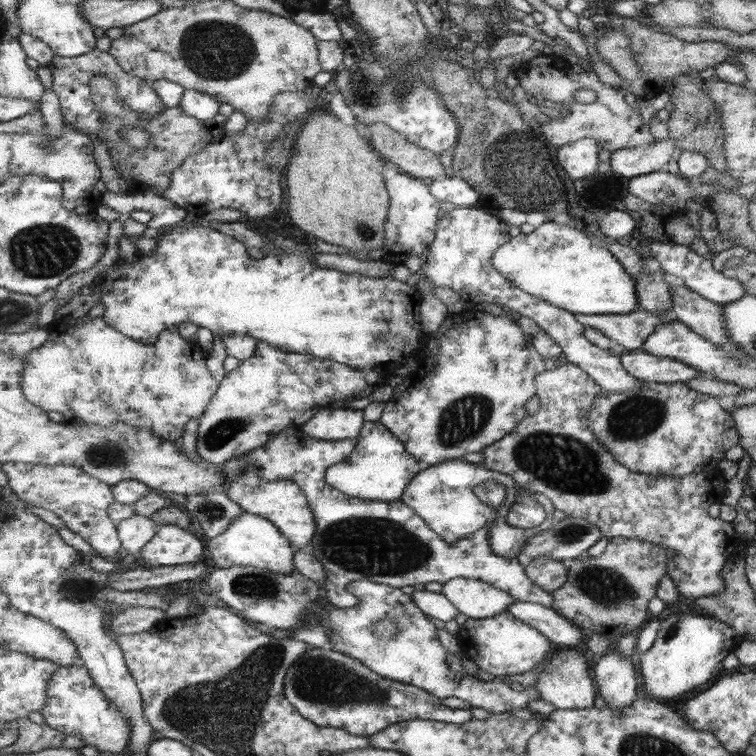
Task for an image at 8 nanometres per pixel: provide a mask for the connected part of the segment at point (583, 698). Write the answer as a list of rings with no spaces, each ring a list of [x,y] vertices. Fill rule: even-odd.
[[[557,648],[553,658],[540,665],[537,684],[542,700],[551,703],[555,709],[584,710],[595,706],[595,698],[600,696],[600,690],[595,688],[595,680],[589,672],[589,662],[585,649]]]

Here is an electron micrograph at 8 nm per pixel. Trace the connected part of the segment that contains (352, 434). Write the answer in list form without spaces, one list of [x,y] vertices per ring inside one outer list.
[[[325,409],[301,428],[305,434],[319,440],[347,440],[358,438],[366,421],[361,409]]]

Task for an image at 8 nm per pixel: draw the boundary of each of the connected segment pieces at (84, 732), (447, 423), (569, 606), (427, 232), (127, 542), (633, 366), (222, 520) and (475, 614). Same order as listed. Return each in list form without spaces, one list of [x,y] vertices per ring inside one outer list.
[[[85,666],[60,668],[48,683],[48,700],[41,713],[48,726],[67,734],[81,738],[86,746],[100,750],[101,754],[118,755],[126,752],[132,740],[131,721],[96,684],[90,670]]]
[[[496,311],[495,314],[489,312],[483,313],[482,318],[470,318],[466,315],[462,319],[462,323],[451,325],[443,324],[437,334],[432,336],[432,352],[429,355],[429,361],[422,373],[416,375],[411,381],[407,383],[401,392],[398,392],[395,398],[387,401],[387,406],[383,411],[382,421],[387,428],[392,429],[393,434],[396,437],[400,437],[404,441],[406,448],[417,460],[420,460],[421,471],[426,468],[447,462],[448,460],[463,459],[467,454],[471,452],[482,452],[488,446],[501,440],[504,436],[507,436],[510,432],[513,432],[519,423],[528,415],[527,404],[529,400],[535,398],[537,394],[537,375],[547,370],[545,366],[545,359],[541,356],[540,352],[532,344],[530,337],[525,336],[523,328],[517,324],[516,320],[513,320],[510,315],[503,313],[502,311]]]
[[[621,537],[610,539],[607,550],[601,556],[587,555],[580,560],[568,563],[569,580],[555,592],[555,609],[587,633],[616,634],[621,638],[623,634],[635,632],[637,628],[646,624],[649,600],[658,596],[657,587],[661,586],[661,579],[669,573],[669,562],[673,561],[674,556],[673,550],[665,550],[663,546],[657,546],[653,542]]]
[[[405,170],[386,180],[386,188],[393,196],[393,208],[388,211],[385,250],[399,254],[425,253],[439,233],[441,202],[430,192],[430,186],[421,179],[407,174]]]
[[[136,514],[121,521],[117,528],[125,552],[133,552],[140,556],[145,545],[155,538],[159,525],[152,517]]]
[[[644,348],[625,351],[621,356],[623,367],[641,381],[660,383],[687,383],[699,378],[701,371],[693,365],[669,357],[653,356]]]
[[[217,490],[209,494],[187,495],[183,508],[197,518],[205,536],[210,539],[225,533],[233,520],[245,513],[244,508],[231,500],[227,492]]]
[[[465,577],[445,582],[441,592],[453,601],[467,618],[493,618],[517,602],[509,591],[482,580]]]

